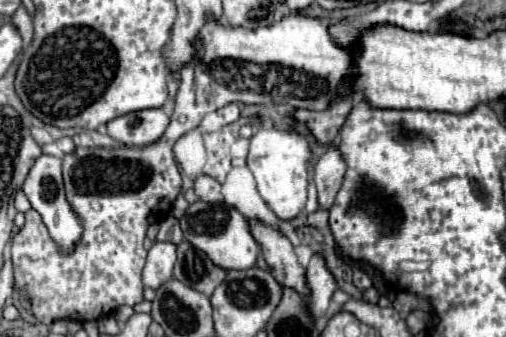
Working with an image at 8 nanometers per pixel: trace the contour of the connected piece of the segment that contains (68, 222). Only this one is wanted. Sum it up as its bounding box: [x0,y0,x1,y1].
[22,155,84,253]

